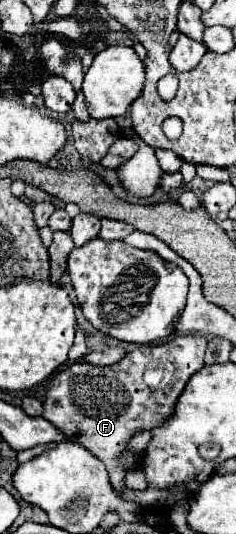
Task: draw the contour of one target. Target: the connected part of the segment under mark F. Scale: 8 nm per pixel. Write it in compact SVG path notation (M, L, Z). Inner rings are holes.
M178 336L166 344L142 344L110 366L94 366L88 362L70 364L52 378L42 418L52 422L68 440L94 452L104 462L112 486L124 488L122 478L126 472L116 464L116 456L126 450L126 442L134 432L150 430L172 414L186 382L204 366L206 342L204 336ZM152 364L154 370L160 370L160 384L154 388L144 382L144 372Z

